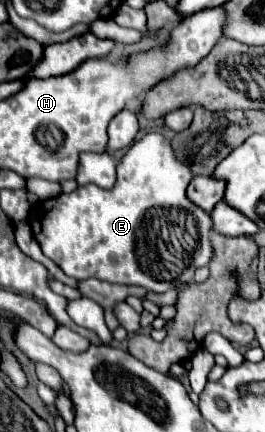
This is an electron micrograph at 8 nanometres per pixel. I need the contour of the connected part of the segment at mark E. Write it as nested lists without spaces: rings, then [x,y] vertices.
[[[149,132],[141,140],[133,142],[129,152],[117,164],[117,182],[111,190],[101,190],[99,186],[89,184],[79,186],[71,194],[59,194],[55,198],[41,200],[31,208],[27,222],[43,254],[71,278],[99,278],[113,284],[167,292],[177,288],[181,282],[191,282],[195,268],[205,266],[213,254],[209,246],[209,214],[185,198],[189,182],[191,174],[185,170],[185,166],[181,166],[181,162],[177,162],[177,158],[173,158],[169,142],[161,134]]]

